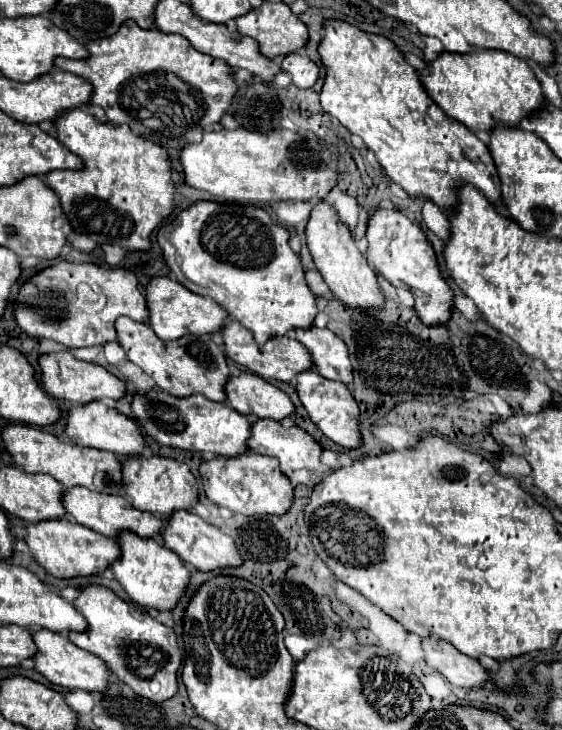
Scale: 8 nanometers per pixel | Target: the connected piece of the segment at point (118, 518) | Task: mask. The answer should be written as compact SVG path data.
M72 487L64 493L64 507L66 507L66 513L76 519L80 525L100 533L100 535L106 535L110 539L116 539L122 531L132 531L134 535L138 537L156 537L162 533L164 525L166 525L166 519L158 517L158 515L150 515L148 511L138 511L134 509L124 497L120 495L98 495L98 493L92 493L92 491L86 491L82 487Z

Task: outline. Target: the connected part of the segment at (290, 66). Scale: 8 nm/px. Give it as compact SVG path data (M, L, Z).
M294 53L294 55L284 57L282 69L290 73L292 83L300 89L310 89L320 77L320 67L314 61L310 61L308 55L304 53Z

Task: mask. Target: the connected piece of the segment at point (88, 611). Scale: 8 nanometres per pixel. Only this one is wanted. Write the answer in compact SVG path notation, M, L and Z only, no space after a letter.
M100 585L82 589L80 597L74 601L74 607L86 617L90 631L86 631L86 635L70 635L70 641L104 659L106 665L110 665L110 671L120 681L130 685L140 697L158 703L176 695L182 651L178 647L176 633L170 627L152 619L146 609L122 601L110 589Z

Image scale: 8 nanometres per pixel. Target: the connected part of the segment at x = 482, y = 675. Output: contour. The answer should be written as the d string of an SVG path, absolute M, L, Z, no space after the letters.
M424 639L422 647L428 667L442 673L456 687L480 689L484 683L492 681L490 673L480 665L478 659L462 655L456 651L456 647L450 647L450 643L442 643L442 639Z

